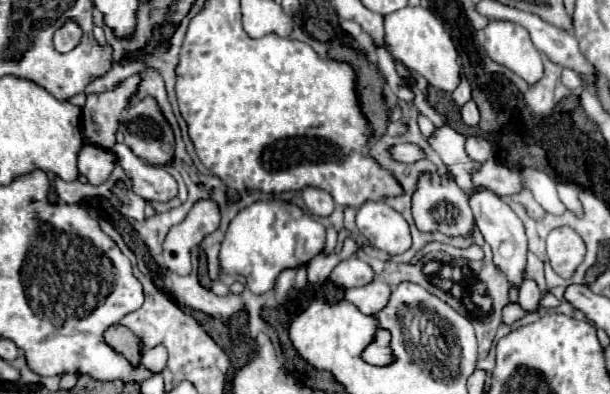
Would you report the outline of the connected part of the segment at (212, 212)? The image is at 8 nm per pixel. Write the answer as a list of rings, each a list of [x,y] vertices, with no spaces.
[[[213,200],[195,202],[187,218],[173,226],[163,242],[163,266],[171,272],[187,276],[191,272],[191,250],[201,244],[201,240],[217,230],[219,208]]]

